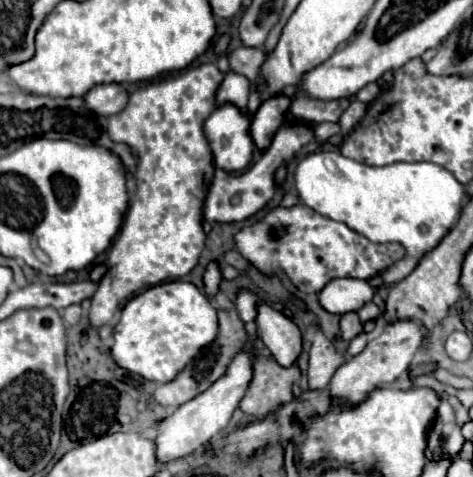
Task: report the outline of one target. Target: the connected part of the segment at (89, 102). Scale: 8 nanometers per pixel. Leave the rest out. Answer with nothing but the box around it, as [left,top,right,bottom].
[84,84,128,116]

